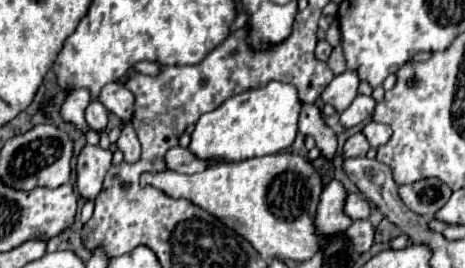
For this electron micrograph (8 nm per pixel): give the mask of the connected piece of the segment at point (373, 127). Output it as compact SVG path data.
M375 121L367 123L365 129L363 129L363 133L365 133L369 145L375 147L375 149L379 149L381 145L385 145L391 139L391 127L383 125L383 123L375 123Z

